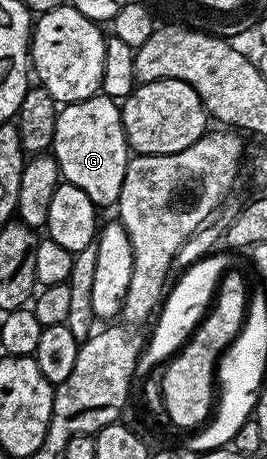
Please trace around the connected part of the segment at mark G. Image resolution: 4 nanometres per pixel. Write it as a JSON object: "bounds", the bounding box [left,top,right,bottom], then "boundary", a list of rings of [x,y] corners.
{"bounds":[52,93,132,209],"boundary":[[[101,93],[88,97],[84,101],[65,104],[58,113],[52,154],[58,163],[58,174],[65,182],[76,185],[76,189],[84,189],[84,193],[88,193],[88,197],[99,208],[105,209],[109,203],[110,206],[117,204],[120,189],[124,185],[124,173],[132,158],[130,143],[126,139],[122,124],[121,106]]]}

